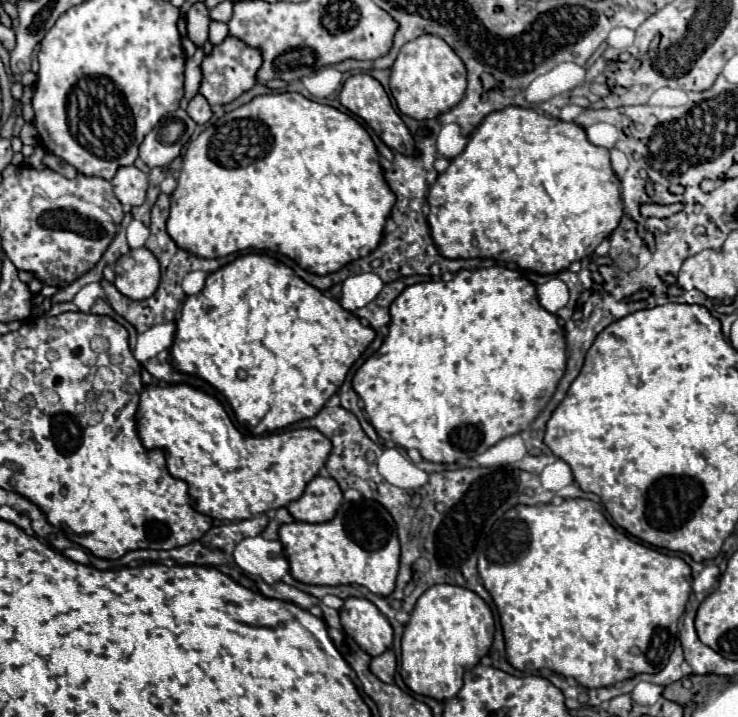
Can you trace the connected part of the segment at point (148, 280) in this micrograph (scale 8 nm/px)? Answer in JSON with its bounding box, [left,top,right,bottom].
[116,249,160,299]

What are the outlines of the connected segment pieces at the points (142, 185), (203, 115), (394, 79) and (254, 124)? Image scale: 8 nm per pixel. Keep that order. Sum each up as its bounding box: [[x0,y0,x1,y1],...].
[[112,165,148,207],[186,95,212,125],[390,35,466,119],[166,93,396,275]]

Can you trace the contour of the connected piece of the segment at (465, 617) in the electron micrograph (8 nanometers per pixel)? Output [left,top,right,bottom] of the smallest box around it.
[402,585,494,701]

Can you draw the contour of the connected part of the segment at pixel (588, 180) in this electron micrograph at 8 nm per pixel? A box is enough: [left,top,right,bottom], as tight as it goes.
[428,107,622,275]

